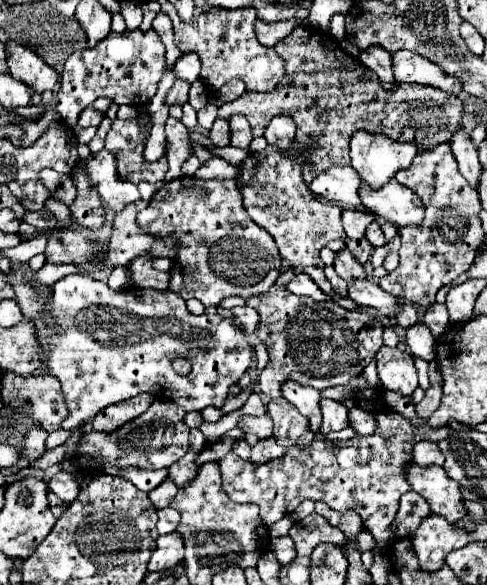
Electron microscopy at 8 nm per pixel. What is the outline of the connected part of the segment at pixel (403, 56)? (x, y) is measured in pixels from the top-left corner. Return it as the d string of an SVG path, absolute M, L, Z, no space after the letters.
M400 50L392 54L392 70L394 70L396 82L400 84L410 82L420 86L432 86L444 92L452 92L454 96L462 92L462 82L458 78L446 74L432 60L408 50Z

